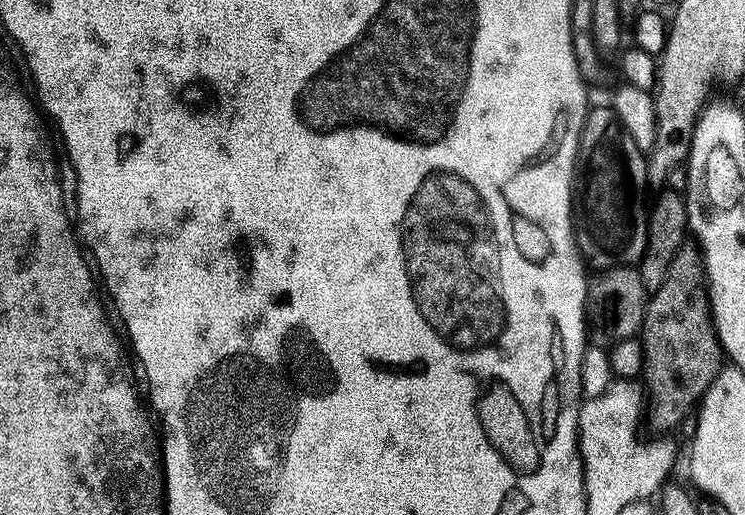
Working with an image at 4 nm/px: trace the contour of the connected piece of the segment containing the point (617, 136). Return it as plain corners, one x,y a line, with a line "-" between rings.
589,107
576,151
572,223
577,249
596,270
632,266
639,261
648,237
646,200
644,204
644,188
648,187
645,153
620,125
613,109

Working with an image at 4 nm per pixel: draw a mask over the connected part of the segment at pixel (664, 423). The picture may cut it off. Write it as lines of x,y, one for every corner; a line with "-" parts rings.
681,247
673,256
656,293
647,297
638,333
643,352
642,384
648,395
646,424
656,434
668,434
688,415
688,419
693,415
694,409
704,399
704,391
711,386
722,367
722,349
702,295
698,252
695,247
688,247

